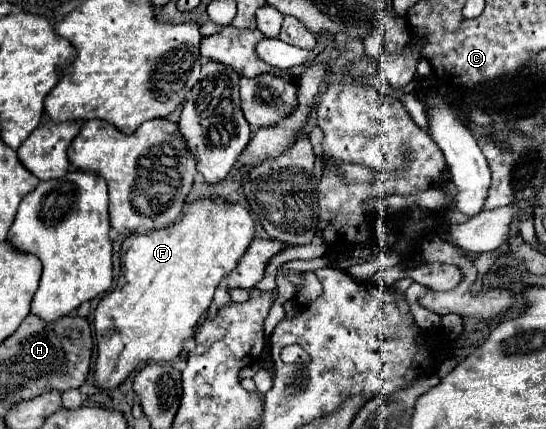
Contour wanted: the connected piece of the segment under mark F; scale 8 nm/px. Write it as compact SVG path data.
M212 199L196 201L188 211L170 227L150 231L146 235L130 235L132 239L128 251L124 253L124 273L122 283L110 291L96 307L94 313L94 335L96 335L96 365L94 365L94 385L98 389L114 389L126 381L126 377L140 365L148 361L174 361L184 339L192 337L204 311L210 307L216 287L222 277L228 275L246 253L250 241L254 239L254 219L240 203L216 203Z

